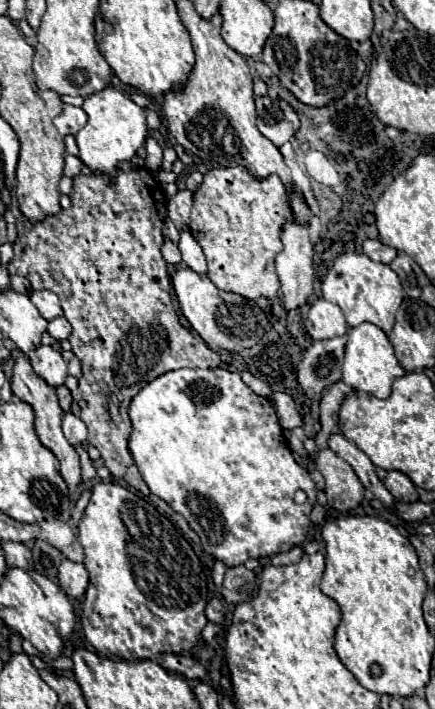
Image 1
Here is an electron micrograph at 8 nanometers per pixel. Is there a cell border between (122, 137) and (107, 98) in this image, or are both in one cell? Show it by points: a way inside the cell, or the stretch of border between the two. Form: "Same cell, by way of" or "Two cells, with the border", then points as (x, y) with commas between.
Same cell, by way of (113, 117)

